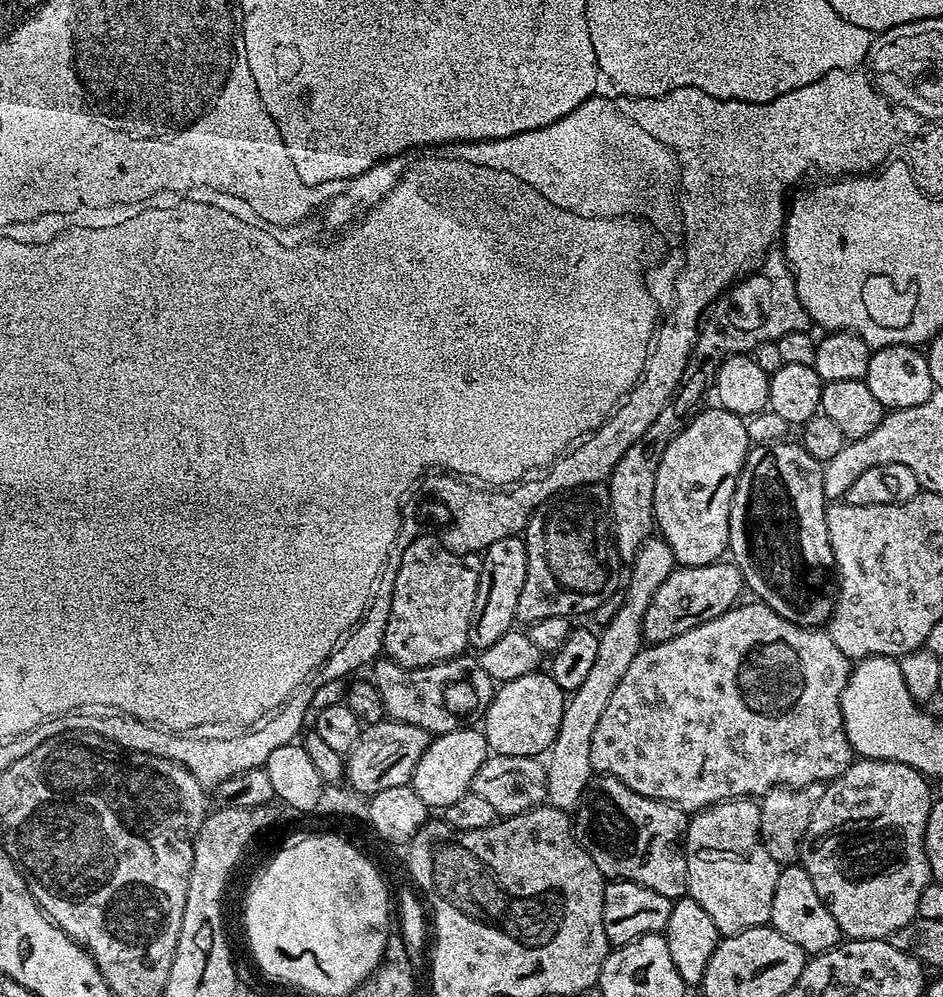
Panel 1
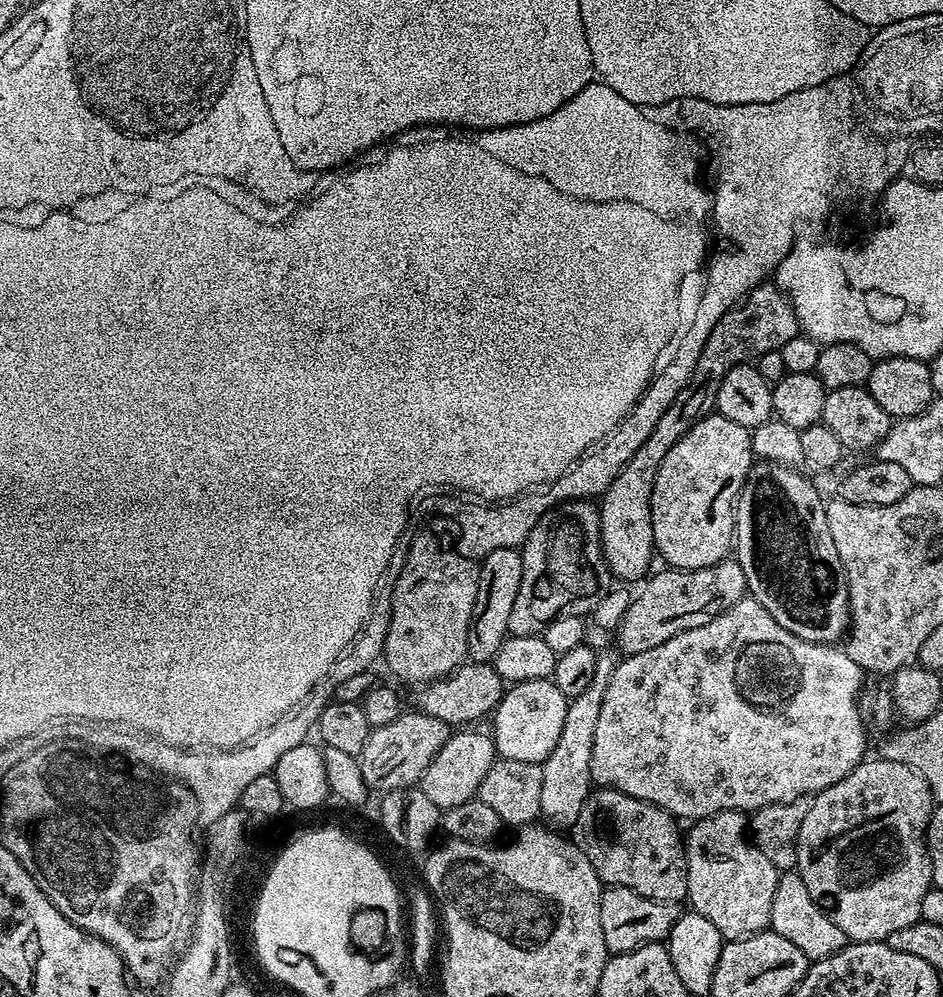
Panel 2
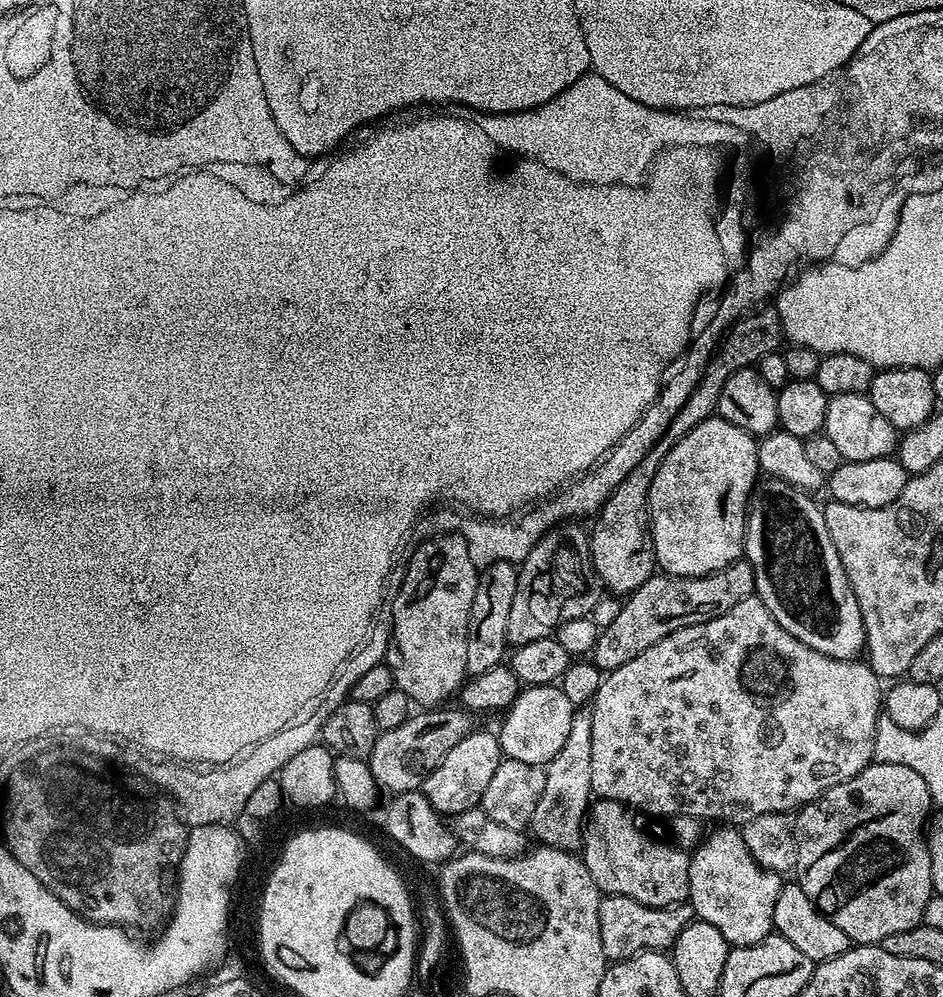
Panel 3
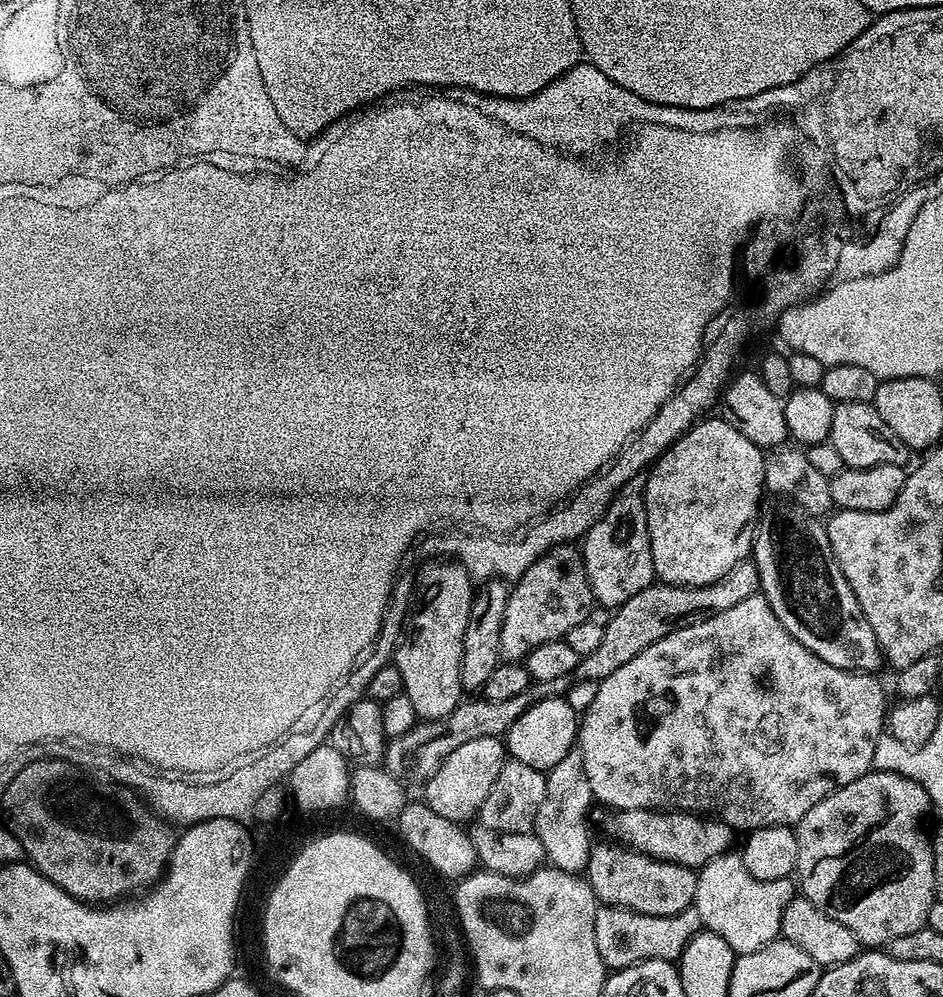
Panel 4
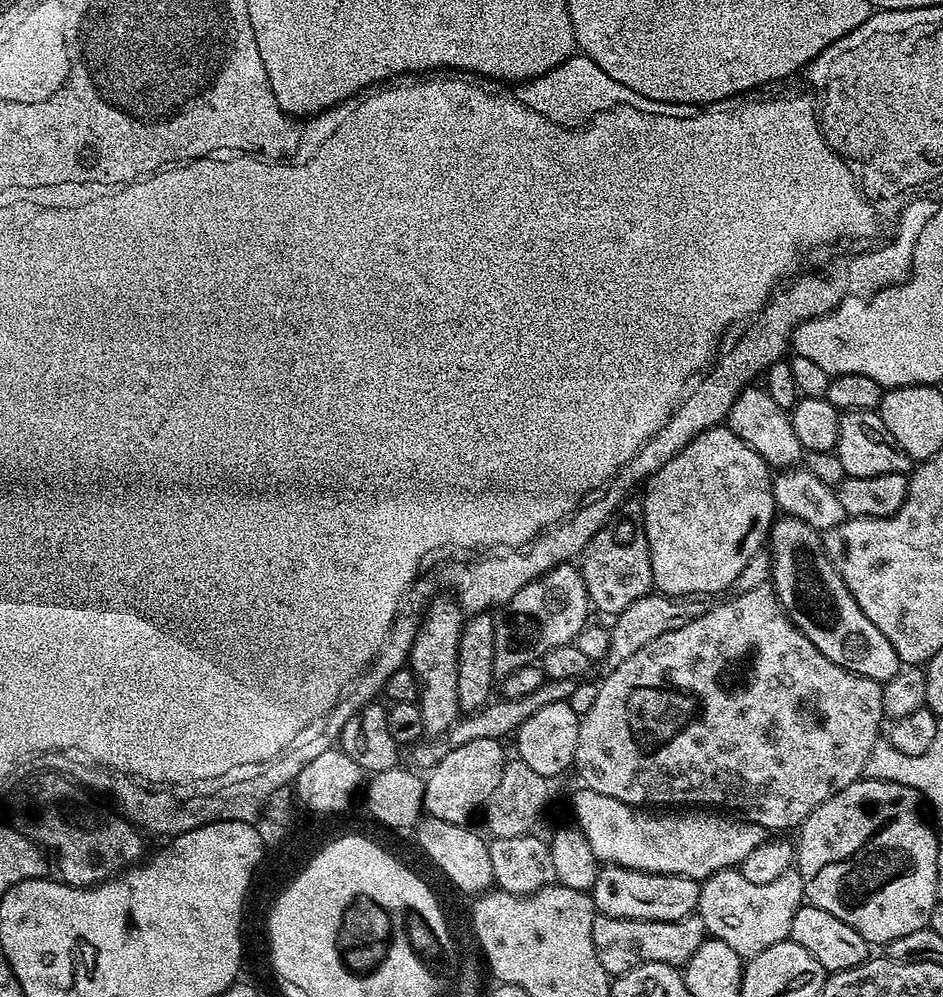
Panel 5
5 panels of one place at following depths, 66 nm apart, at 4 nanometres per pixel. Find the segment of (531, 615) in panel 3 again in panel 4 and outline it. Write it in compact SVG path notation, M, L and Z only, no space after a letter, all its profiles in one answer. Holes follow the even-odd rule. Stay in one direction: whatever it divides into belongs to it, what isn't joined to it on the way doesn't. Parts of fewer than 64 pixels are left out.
M571 543L551 548L511 585L505 618L501 623L500 660L520 662L530 654L530 650L534 650L534 646L565 639L578 622L593 615L592 608L594 601L581 549Z

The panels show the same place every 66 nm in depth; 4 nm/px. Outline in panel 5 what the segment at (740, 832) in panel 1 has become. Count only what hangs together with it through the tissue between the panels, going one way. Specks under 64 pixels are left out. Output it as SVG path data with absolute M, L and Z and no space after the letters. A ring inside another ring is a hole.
M727 868L709 876L700 885L700 907L698 915L704 923L704 931L711 939L726 942L742 958L762 954L770 946L789 939L788 931L794 914L805 903L804 887L799 872L789 870L774 882L757 886L746 882L736 868Z

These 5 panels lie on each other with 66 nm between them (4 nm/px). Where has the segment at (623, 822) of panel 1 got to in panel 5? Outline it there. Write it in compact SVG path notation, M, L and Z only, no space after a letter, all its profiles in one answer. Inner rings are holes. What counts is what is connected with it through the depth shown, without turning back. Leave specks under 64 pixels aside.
M616 864L601 867L594 886L590 889L592 905L597 913L623 920L646 922L674 922L693 915L700 907L701 881L674 874L639 872L633 868L619 868Z

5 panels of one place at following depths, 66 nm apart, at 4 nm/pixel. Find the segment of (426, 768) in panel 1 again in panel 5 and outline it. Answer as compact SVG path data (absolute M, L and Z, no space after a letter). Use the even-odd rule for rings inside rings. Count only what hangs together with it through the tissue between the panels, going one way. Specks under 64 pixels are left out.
M478 738L478 742L466 742L466 746L458 746L450 750L427 773L424 780L424 811L434 818L442 818L442 822L454 822L455 824L468 824L471 816L483 809L485 802L494 794L498 787L498 781L502 779L502 770L506 763L504 756L505 745L498 740L490 738Z

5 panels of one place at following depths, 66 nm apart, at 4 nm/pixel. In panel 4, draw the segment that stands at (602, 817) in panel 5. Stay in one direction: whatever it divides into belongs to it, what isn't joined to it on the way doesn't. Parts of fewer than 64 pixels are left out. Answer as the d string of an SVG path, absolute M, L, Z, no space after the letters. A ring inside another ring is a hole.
M625 808L613 811L612 816L604 820L604 828L609 832L613 841L619 842L636 852L644 852L656 860L669 860L675 864L681 864L693 870L703 868L706 862L710 862L716 856L722 856L733 847L732 836L734 830L719 818L709 818L704 814L694 812L677 812L675 810L653 810L651 808L639 808L638 810L626 810Z

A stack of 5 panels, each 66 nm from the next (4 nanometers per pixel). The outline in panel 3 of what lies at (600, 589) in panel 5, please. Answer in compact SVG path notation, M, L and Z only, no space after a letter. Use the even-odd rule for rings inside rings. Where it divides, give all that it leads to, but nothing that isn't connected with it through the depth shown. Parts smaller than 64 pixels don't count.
M764 306L759 310L749 311L738 320L733 320L728 326L716 351L712 353L712 359L704 367L700 380L696 383L696 389L686 398L682 410L674 414L670 426L650 446L646 458L618 482L618 486L606 498L606 502L595 513L596 525L590 528L590 550L592 551L592 565L596 571L596 578L605 589L617 592L620 598L627 597L629 592L638 590L642 582L646 582L657 571L656 555L652 545L652 529L648 522L648 495L650 494L650 482L654 482L654 474L658 474L658 466L666 454L680 439L694 426L702 421L709 420L716 412L718 406L718 394L722 394L722 386L726 386L726 378L743 368L759 365L766 354L781 351L784 331L780 325L780 319L775 307Z

